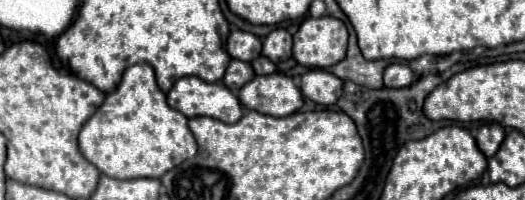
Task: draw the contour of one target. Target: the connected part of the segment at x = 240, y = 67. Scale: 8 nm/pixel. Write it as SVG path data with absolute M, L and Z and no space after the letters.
M231 60L231 64L227 66L223 84L229 86L229 90L233 90L233 94L237 94L241 90L243 84L247 84L251 78L255 76L253 68L249 62L241 62L241 60Z

